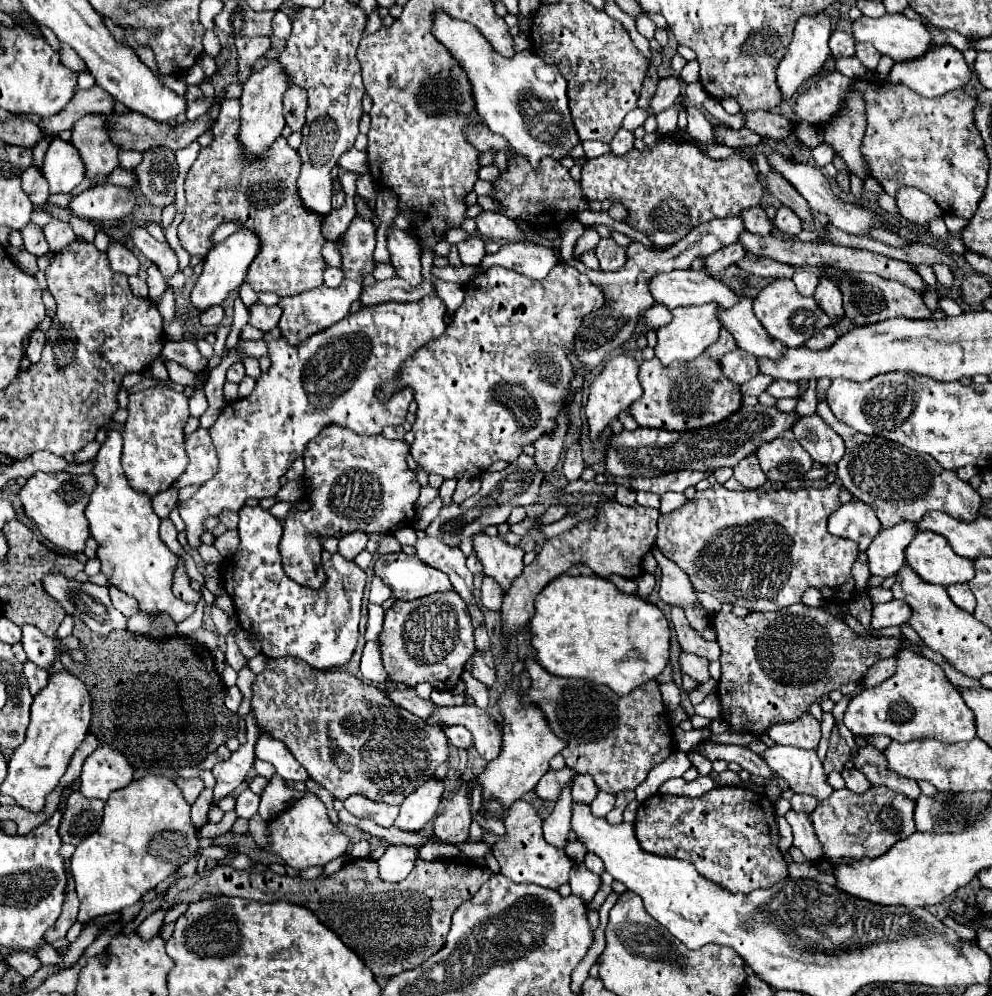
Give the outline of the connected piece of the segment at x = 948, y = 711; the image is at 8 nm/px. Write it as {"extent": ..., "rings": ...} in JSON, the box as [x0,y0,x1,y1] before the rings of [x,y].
{"extent":[842,649,976,743],"rings":[[[910,649],[898,651],[898,669],[890,679],[864,689],[848,703],[842,721],[854,735],[888,735],[900,743],[928,737],[942,743],[958,743],[976,737],[974,713],[964,703],[958,687],[946,679],[940,665],[918,657]]]}

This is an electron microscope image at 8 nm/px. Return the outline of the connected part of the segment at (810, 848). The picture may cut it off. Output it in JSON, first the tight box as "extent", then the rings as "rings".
{"extent":[784,813,824,863],"rings":[[[786,813],[784,819],[790,823],[792,833],[794,833],[794,847],[798,847],[804,857],[812,863],[816,863],[820,857],[824,857],[822,845],[814,833],[814,827],[810,823],[810,815],[808,813]]]}

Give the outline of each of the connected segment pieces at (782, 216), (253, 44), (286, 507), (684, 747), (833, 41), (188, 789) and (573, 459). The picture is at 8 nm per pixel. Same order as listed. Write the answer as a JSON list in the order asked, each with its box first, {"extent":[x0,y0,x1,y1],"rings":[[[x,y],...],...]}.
[{"extent":[774,205,802,237],"rings":[[[784,205],[778,209],[774,225],[784,233],[784,237],[796,237],[802,231],[800,217],[792,209],[786,209]]]},{"extent":[236,37,270,81],"rings":[[[238,37],[236,49],[238,49],[238,67],[240,67],[240,81],[248,81],[250,67],[256,59],[260,59],[270,49],[270,37]]]},{"extent":[270,501,292,521],"rings":[[[278,501],[278,503],[270,509],[270,513],[272,513],[278,521],[284,521],[290,511],[292,511],[292,503],[288,503],[288,501]]]},{"extent":[672,726,710,752],"rings":[[[677,726],[672,733],[674,748],[678,751],[689,752],[692,747],[699,745],[702,741],[709,739],[710,731],[707,728],[692,729],[684,731]]]},{"extent":[830,31,856,59],"rings":[[[834,31],[834,33],[830,35],[830,49],[832,49],[834,59],[854,55],[854,47],[856,47],[856,41],[854,41],[854,37],[852,37],[850,33]]]},{"extent":[174,777,204,805],"rings":[[[176,777],[174,783],[180,787],[180,791],[184,793],[184,799],[186,799],[190,805],[198,799],[198,795],[200,795],[202,789],[204,789],[204,781],[202,781],[200,777],[196,777],[196,779],[182,779],[182,777]]]},{"extent":[562,441,584,481],"rings":[[[578,441],[566,451],[566,455],[564,455],[564,467],[562,467],[562,471],[564,471],[564,477],[568,479],[568,481],[576,481],[576,479],[580,479],[580,473],[584,471],[584,461],[582,461],[582,449],[580,449],[580,445],[578,445]]]}]

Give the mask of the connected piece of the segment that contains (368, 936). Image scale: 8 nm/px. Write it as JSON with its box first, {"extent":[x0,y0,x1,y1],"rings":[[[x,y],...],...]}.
{"extent":[158,859,492,979],"rings":[[[372,859],[348,861],[330,879],[298,879],[266,871],[238,871],[232,867],[214,867],[208,877],[190,875],[172,883],[158,909],[172,909],[178,903],[196,903],[202,895],[244,897],[250,901],[272,903],[286,899],[308,907],[314,915],[332,929],[366,967],[382,979],[390,979],[402,971],[416,969],[430,955],[438,953],[450,929],[450,917],[460,903],[468,901],[484,881],[492,875],[490,869],[478,867],[472,861],[422,861],[416,859],[410,875],[400,883],[378,881],[378,865]]]}

